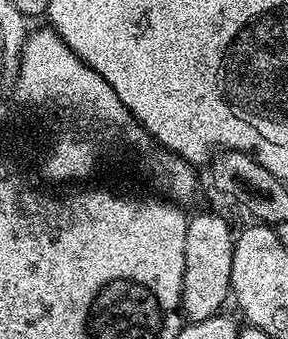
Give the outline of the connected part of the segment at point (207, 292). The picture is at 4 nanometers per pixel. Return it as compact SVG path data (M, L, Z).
M198 214L186 223L184 236L184 276L182 277L182 313L191 322L211 318L223 309L231 297L230 277L235 235L218 214Z

